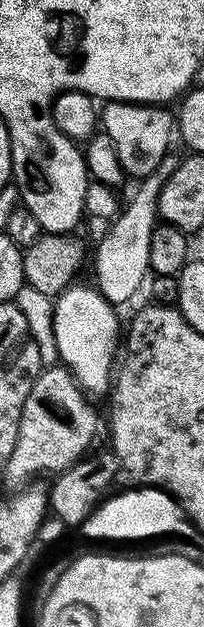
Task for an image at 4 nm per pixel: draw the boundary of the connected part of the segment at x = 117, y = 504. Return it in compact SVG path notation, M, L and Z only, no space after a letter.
M128 488L117 498L109 497L97 505L96 511L82 523L88 538L113 538L116 542L136 542L139 538L160 538L163 534L176 536L180 525L186 522L177 499L159 488Z

